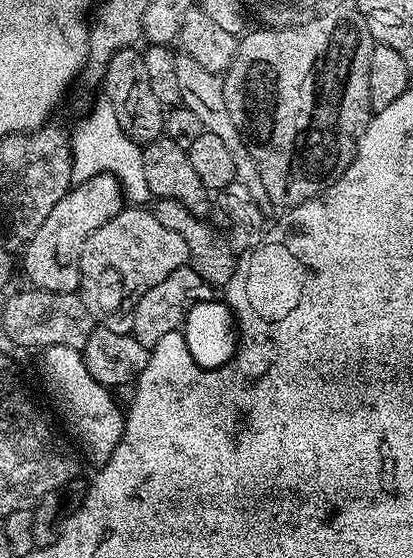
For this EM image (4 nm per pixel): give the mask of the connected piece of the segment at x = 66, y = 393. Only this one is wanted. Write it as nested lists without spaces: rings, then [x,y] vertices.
[[[52,345],[41,352],[42,355],[42,375],[46,378],[46,383],[50,386],[50,391],[54,394],[54,403],[58,406],[58,411],[62,414],[62,419],[66,422],[66,427],[82,442],[82,447],[95,459],[95,464],[101,465],[106,462],[106,458],[113,453],[120,437],[124,433],[126,416],[123,408],[118,408],[118,403],[113,399],[111,388],[104,386],[88,369],[82,360],[82,352],[77,347],[65,347],[64,345]]]

